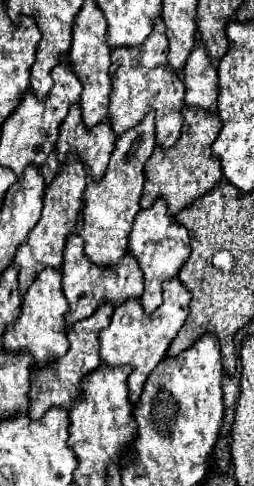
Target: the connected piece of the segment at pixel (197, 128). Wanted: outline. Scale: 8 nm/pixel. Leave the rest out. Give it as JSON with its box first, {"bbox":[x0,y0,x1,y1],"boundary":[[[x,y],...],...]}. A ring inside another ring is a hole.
{"bbox":[140,105,222,215],"boundary":[[[184,105],[182,115],[184,115],[184,125],[180,139],[170,149],[156,145],[150,159],[144,165],[146,181],[140,199],[142,209],[148,209],[156,199],[164,199],[168,203],[170,215],[176,215],[190,201],[214,189],[214,185],[222,179],[220,161],[212,153],[212,143],[216,141],[218,131],[222,129],[218,113],[204,113],[204,109]]]}

